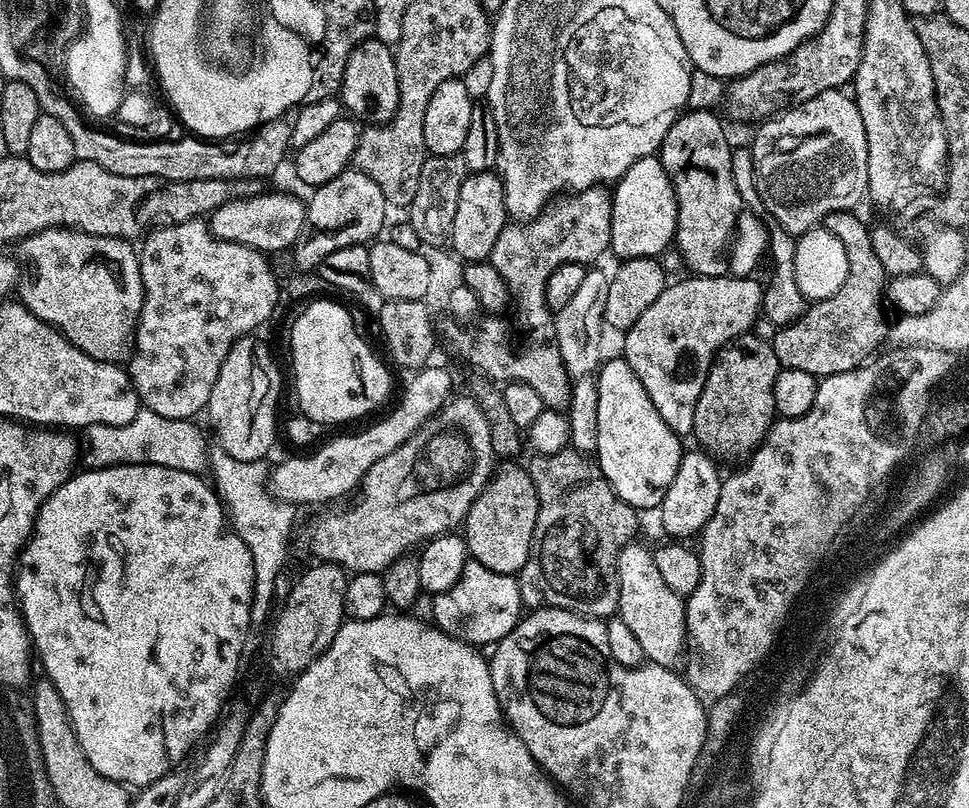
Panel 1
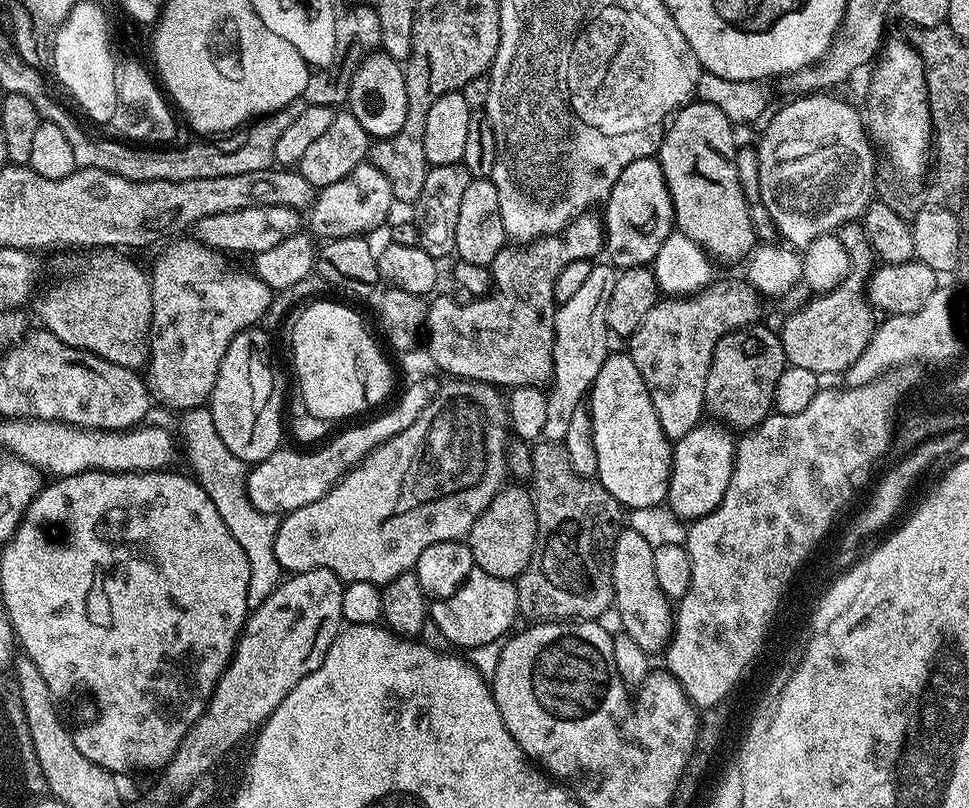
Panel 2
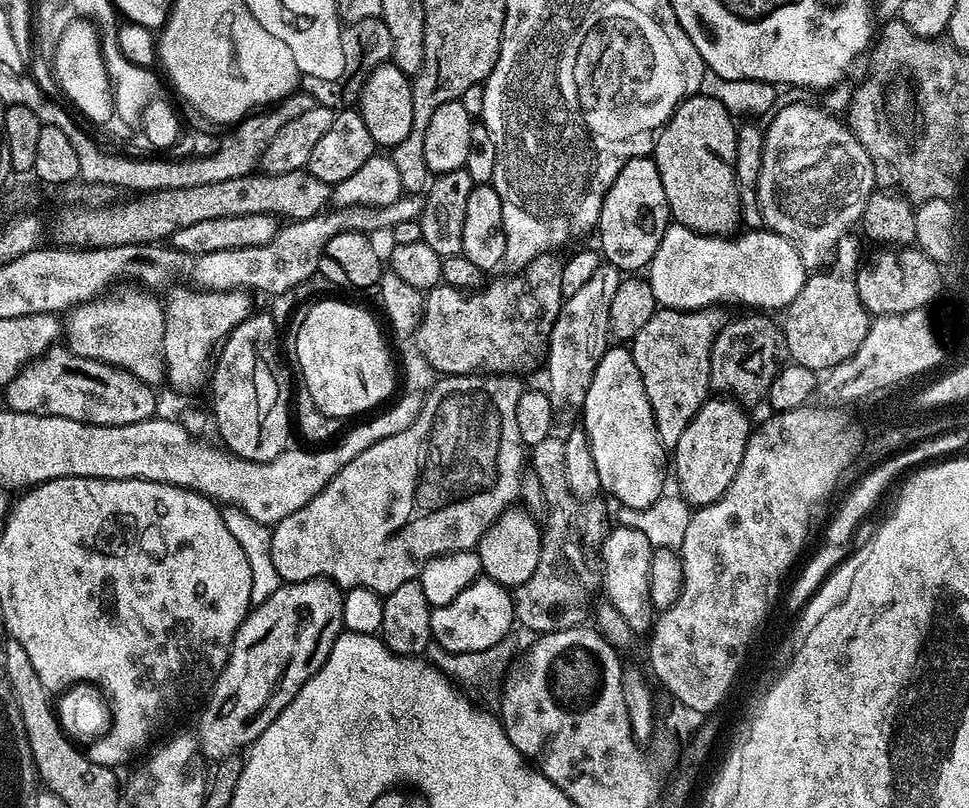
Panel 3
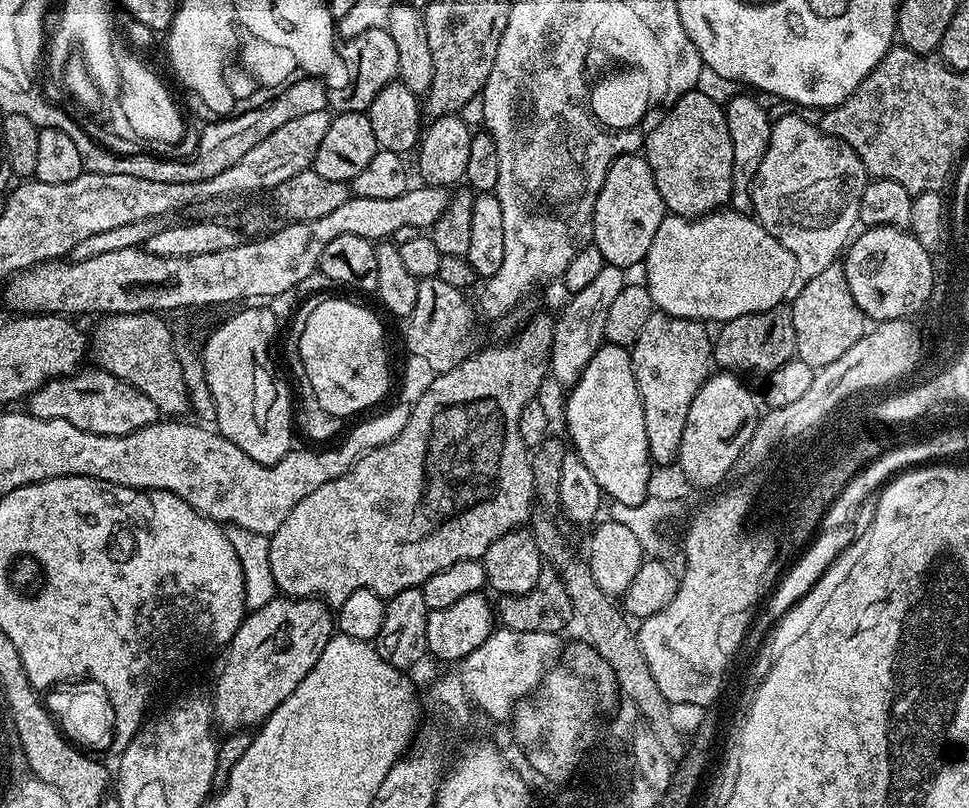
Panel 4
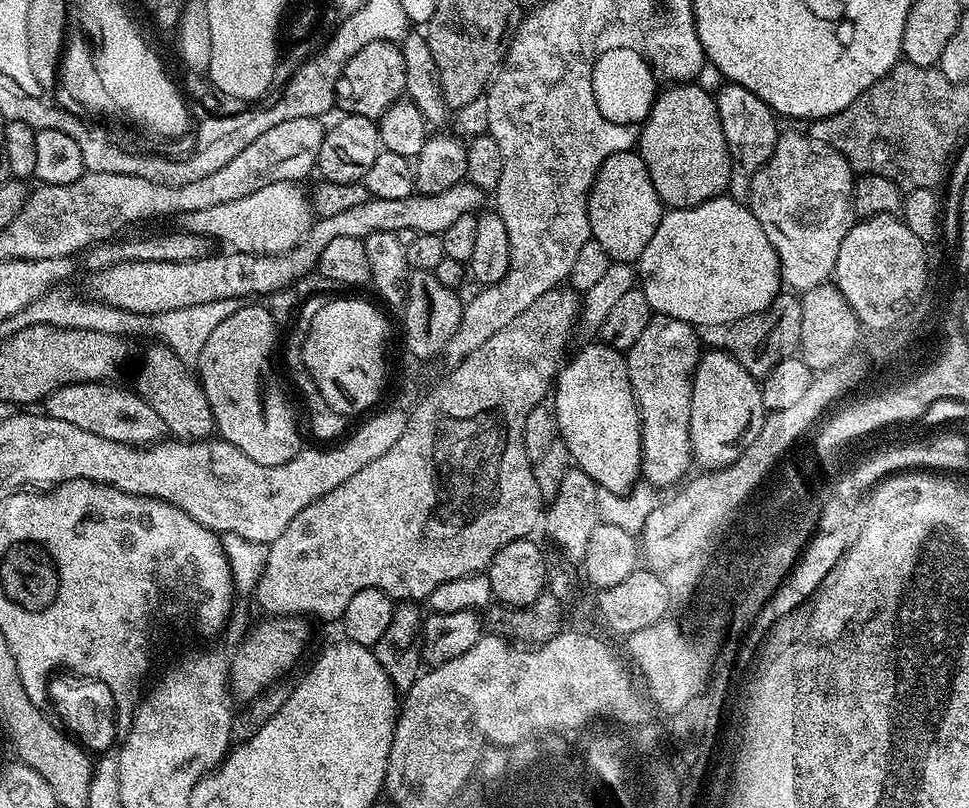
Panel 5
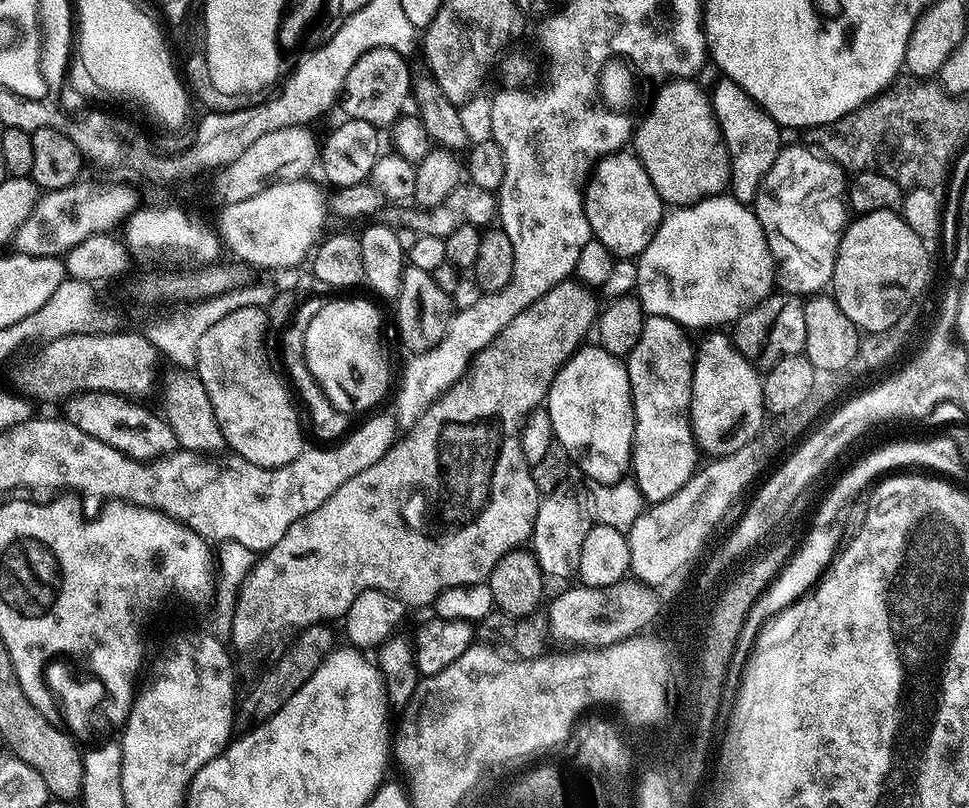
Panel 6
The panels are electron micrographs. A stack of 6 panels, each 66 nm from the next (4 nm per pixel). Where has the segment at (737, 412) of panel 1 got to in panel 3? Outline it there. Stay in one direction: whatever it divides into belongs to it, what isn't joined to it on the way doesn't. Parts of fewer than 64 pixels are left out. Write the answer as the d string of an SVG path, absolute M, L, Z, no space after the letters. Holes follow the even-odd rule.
M748 314L741 320L729 319L714 338L710 354L711 387L727 394L741 405L756 404L767 397L770 382L786 363L786 338L783 327L768 314Z

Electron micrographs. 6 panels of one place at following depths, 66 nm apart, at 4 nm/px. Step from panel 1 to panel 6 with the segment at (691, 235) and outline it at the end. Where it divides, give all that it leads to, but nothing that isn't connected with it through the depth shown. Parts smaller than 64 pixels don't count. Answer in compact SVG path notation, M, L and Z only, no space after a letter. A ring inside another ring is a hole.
M664 82L657 88L656 101L630 137L634 155L650 174L654 190L668 206L696 204L704 197L721 195L730 184L728 148L714 123L711 99L692 82Z

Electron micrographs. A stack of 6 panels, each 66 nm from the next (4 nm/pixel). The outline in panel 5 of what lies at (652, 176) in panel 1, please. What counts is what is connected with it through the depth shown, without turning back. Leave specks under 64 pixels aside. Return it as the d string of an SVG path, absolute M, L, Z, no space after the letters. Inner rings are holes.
M629 150L610 154L598 170L588 195L588 221L592 239L606 250L606 254L618 264L639 261L646 242L654 237L662 215L660 195L654 182L650 182L648 163L639 151Z

